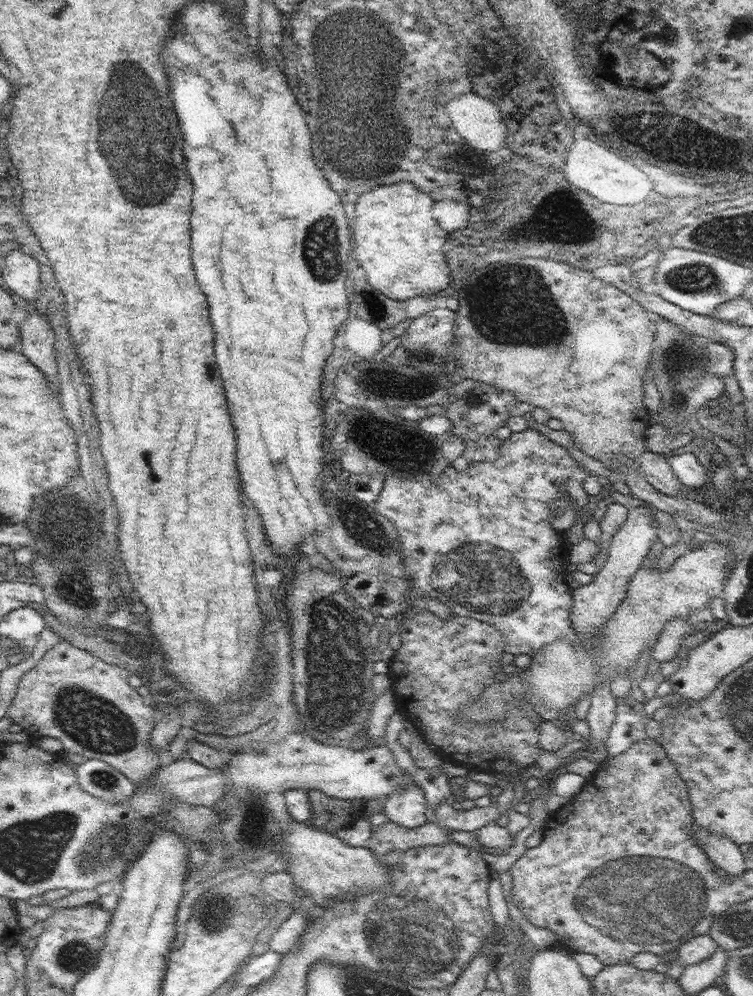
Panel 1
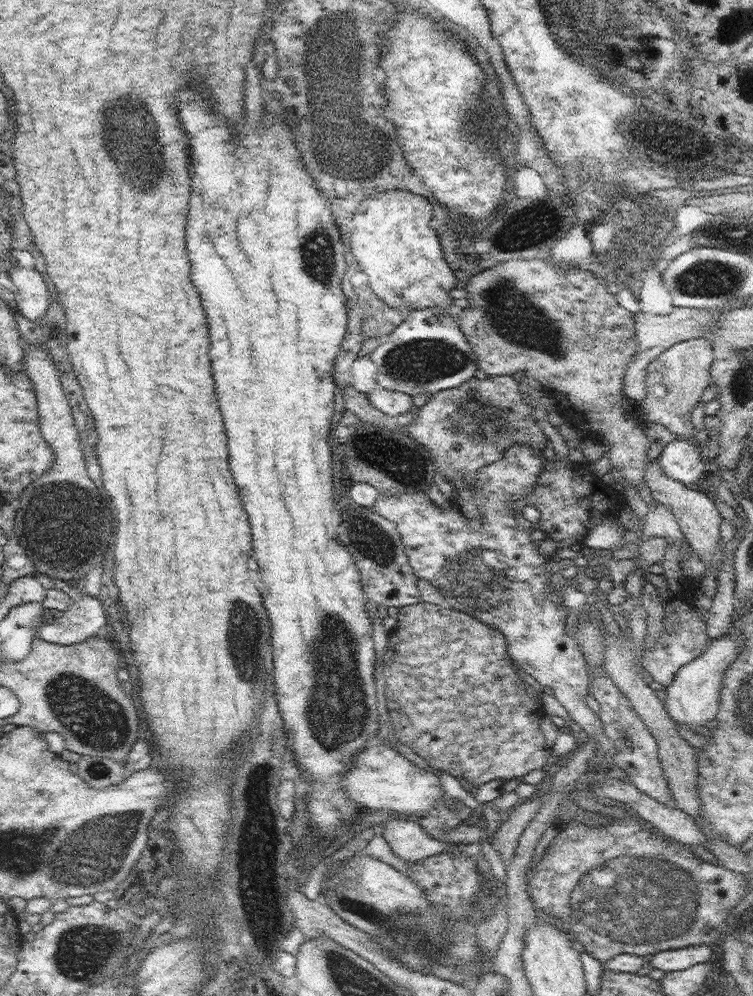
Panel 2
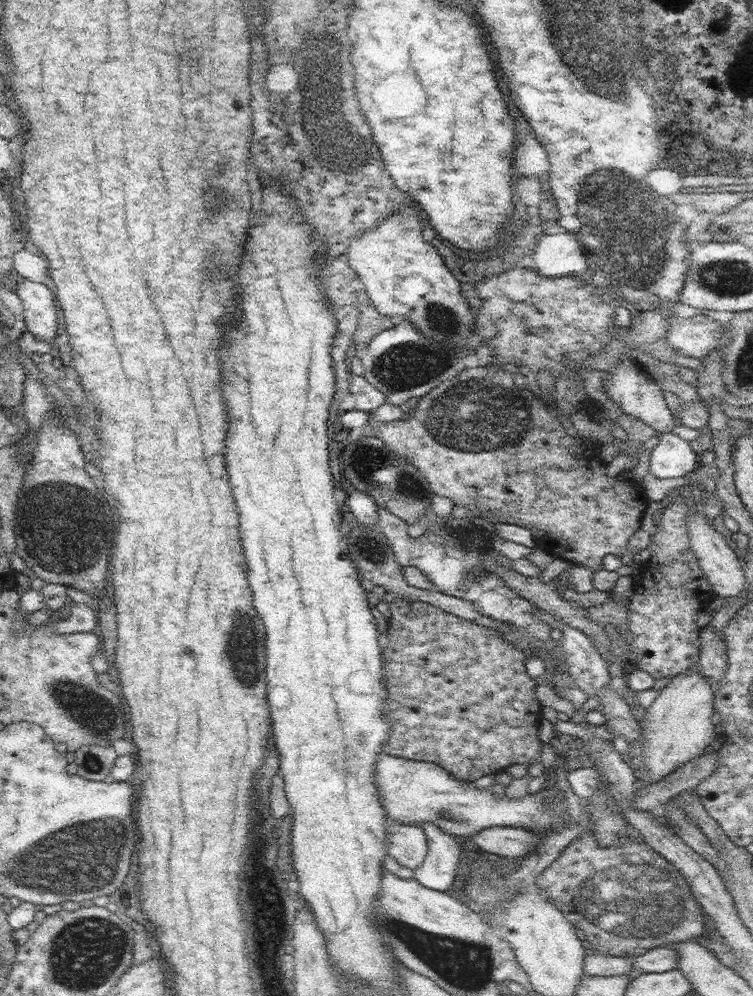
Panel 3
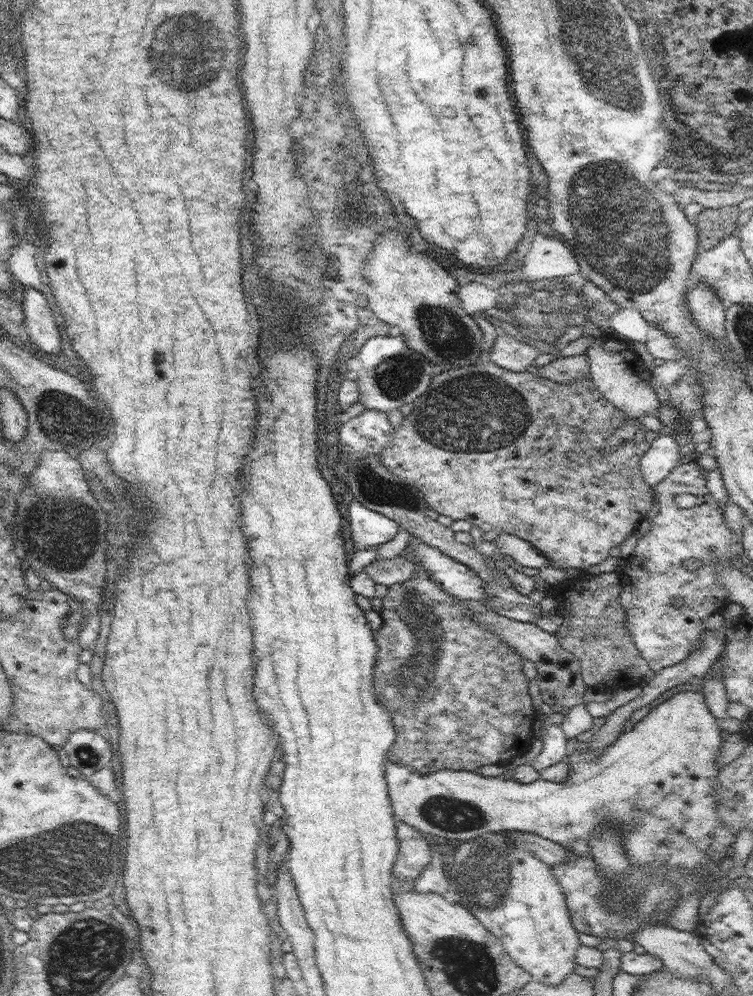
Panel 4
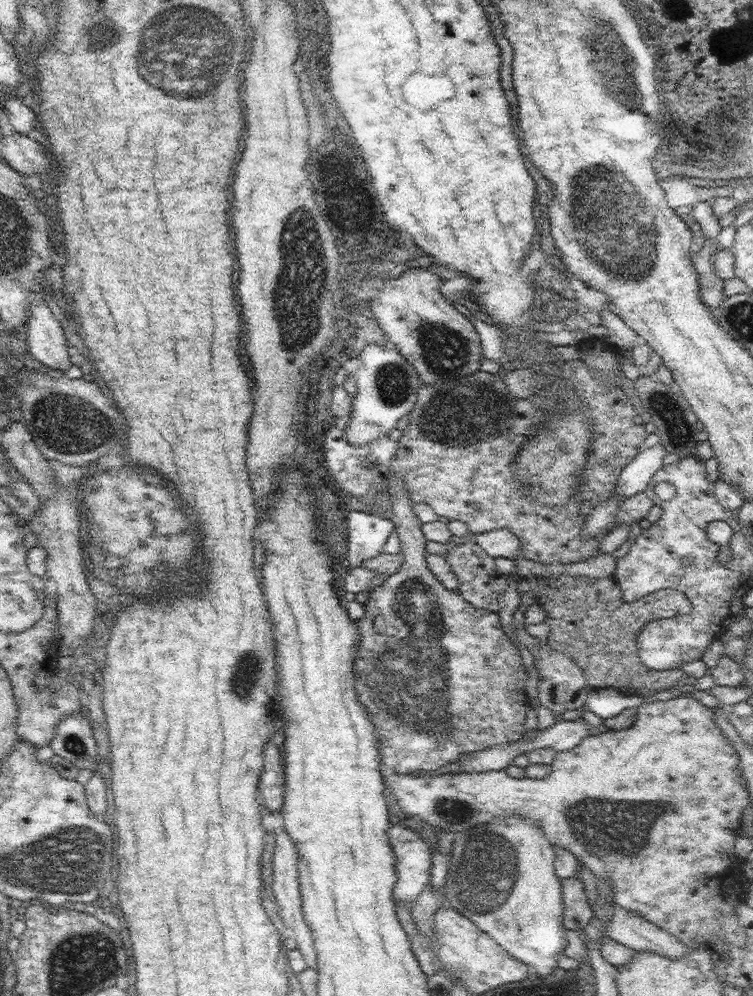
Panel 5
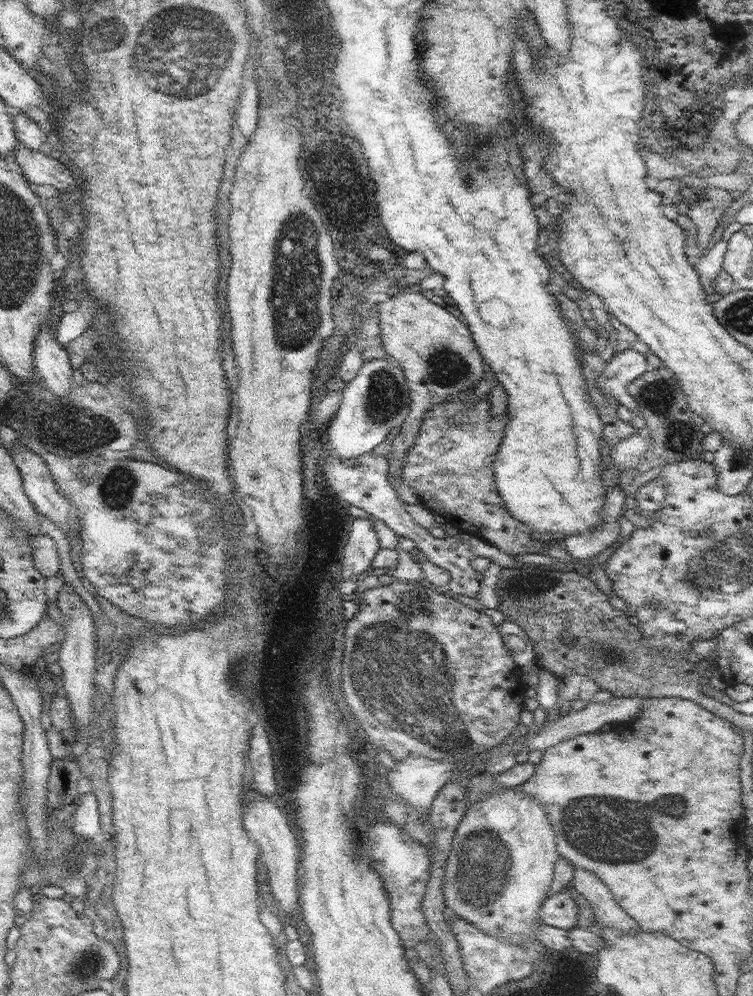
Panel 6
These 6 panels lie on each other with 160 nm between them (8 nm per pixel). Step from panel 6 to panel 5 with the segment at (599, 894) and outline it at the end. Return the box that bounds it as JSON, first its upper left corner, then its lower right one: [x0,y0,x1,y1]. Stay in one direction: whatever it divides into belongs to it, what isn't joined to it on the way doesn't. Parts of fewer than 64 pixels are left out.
[604,896,692,961]

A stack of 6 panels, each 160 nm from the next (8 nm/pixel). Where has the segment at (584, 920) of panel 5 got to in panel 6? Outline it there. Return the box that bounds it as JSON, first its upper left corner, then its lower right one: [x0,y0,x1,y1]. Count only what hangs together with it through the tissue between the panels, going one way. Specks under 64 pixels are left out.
[539,888,579,930]

